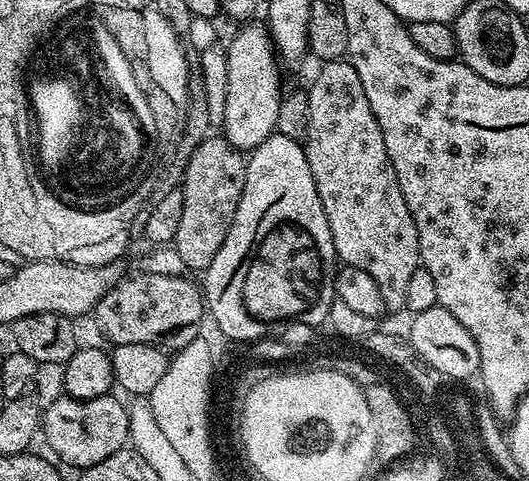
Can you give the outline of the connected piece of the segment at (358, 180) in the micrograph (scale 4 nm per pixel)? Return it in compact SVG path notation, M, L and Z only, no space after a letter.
M344 58L318 67L313 84L307 87L310 125L303 146L323 213L327 213L327 225L331 225L337 258L342 264L371 273L379 285L384 310L400 312L407 297L407 281L421 261L415 221L403 201L399 177L387 157L387 145L383 145L383 133L371 113L359 73Z

